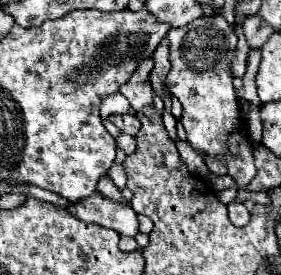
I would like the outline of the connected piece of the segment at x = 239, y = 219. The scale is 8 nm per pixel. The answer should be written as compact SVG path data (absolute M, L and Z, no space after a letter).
M233 201L233 203L229 205L229 219L231 219L231 223L233 223L233 225L243 227L243 225L247 225L247 223L249 223L249 211L245 209L245 205L243 205L243 203Z

